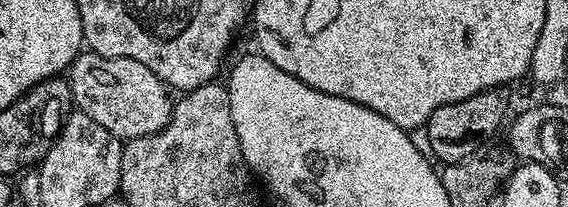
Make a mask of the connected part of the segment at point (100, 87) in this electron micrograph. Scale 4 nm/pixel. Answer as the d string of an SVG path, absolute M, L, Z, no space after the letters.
M85 50L68 69L67 79L73 86L74 105L122 142L169 128L169 119L175 115L170 89L135 58L107 58Z

